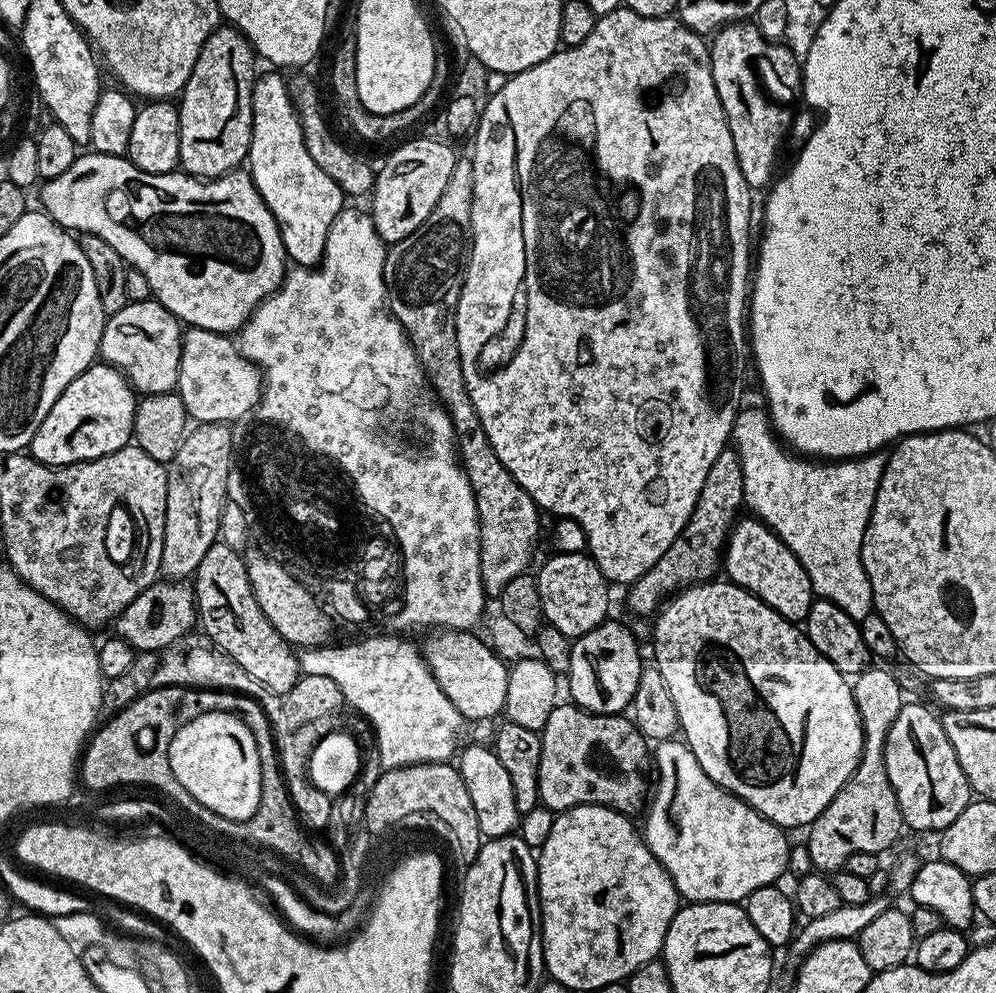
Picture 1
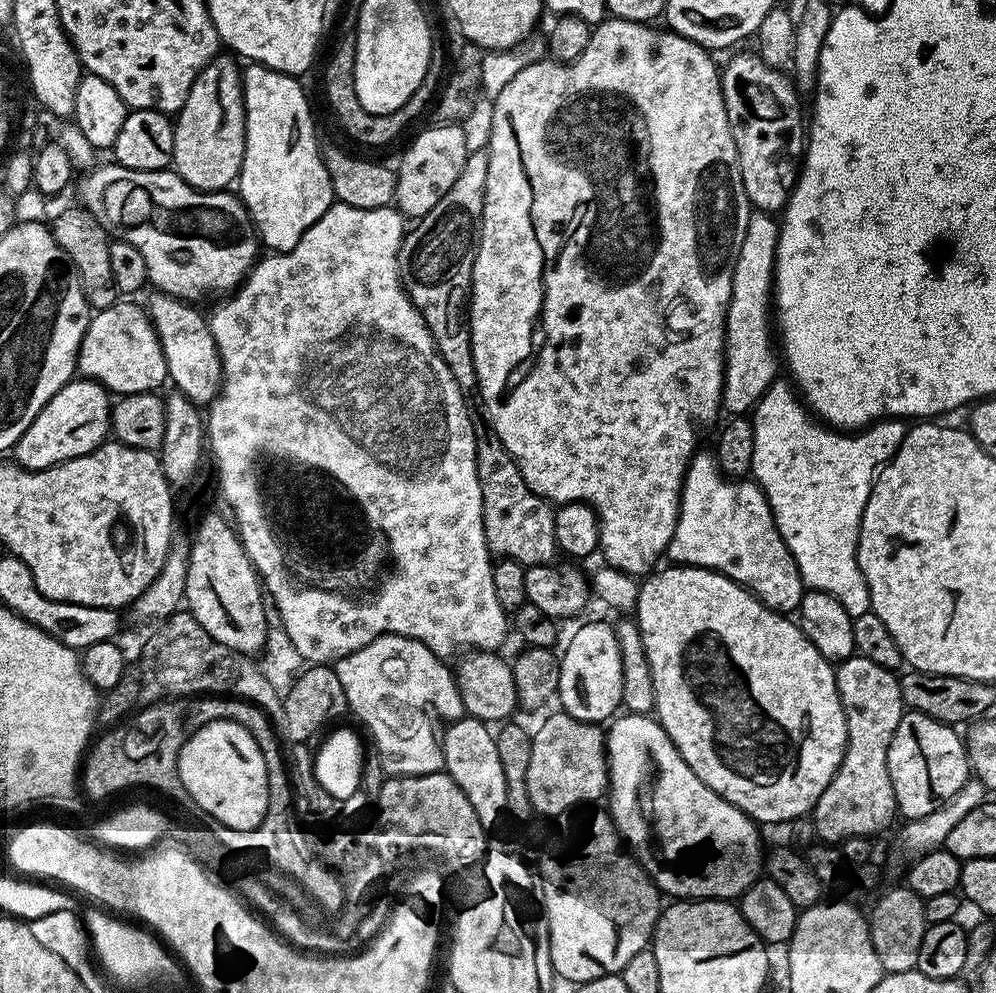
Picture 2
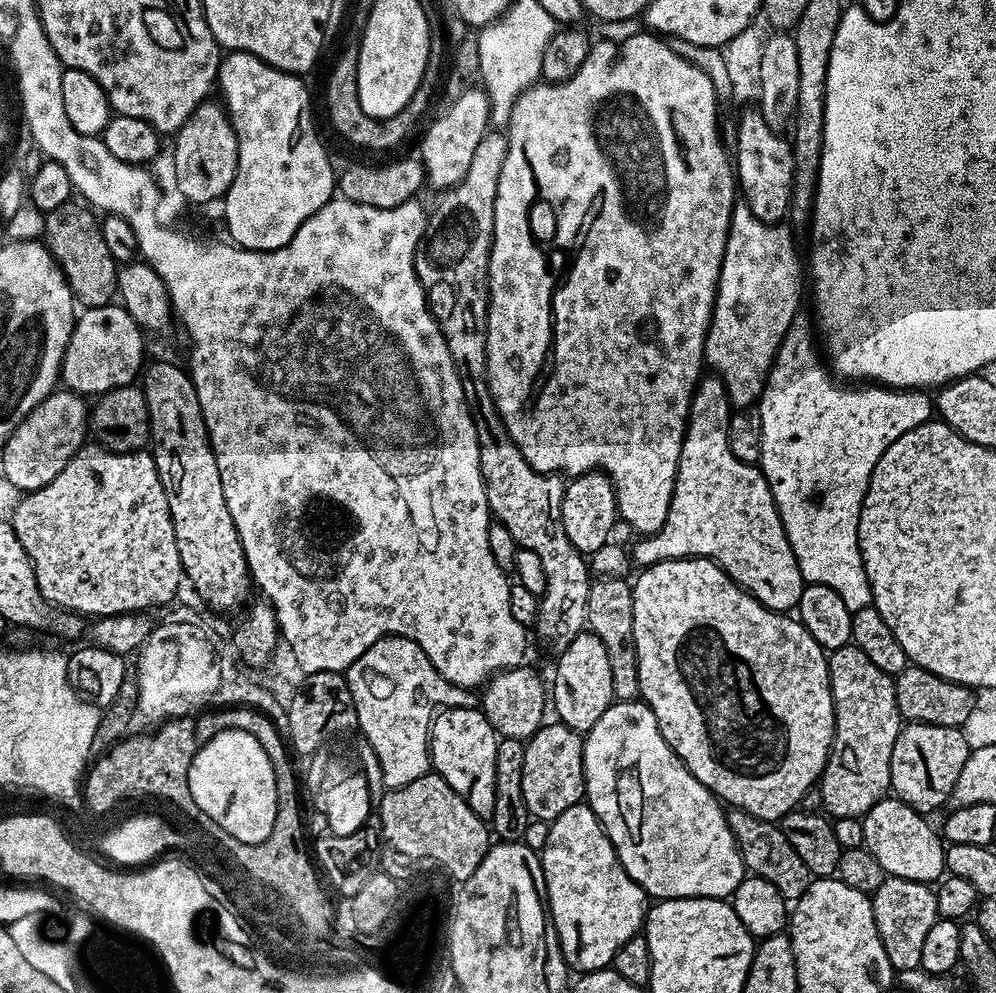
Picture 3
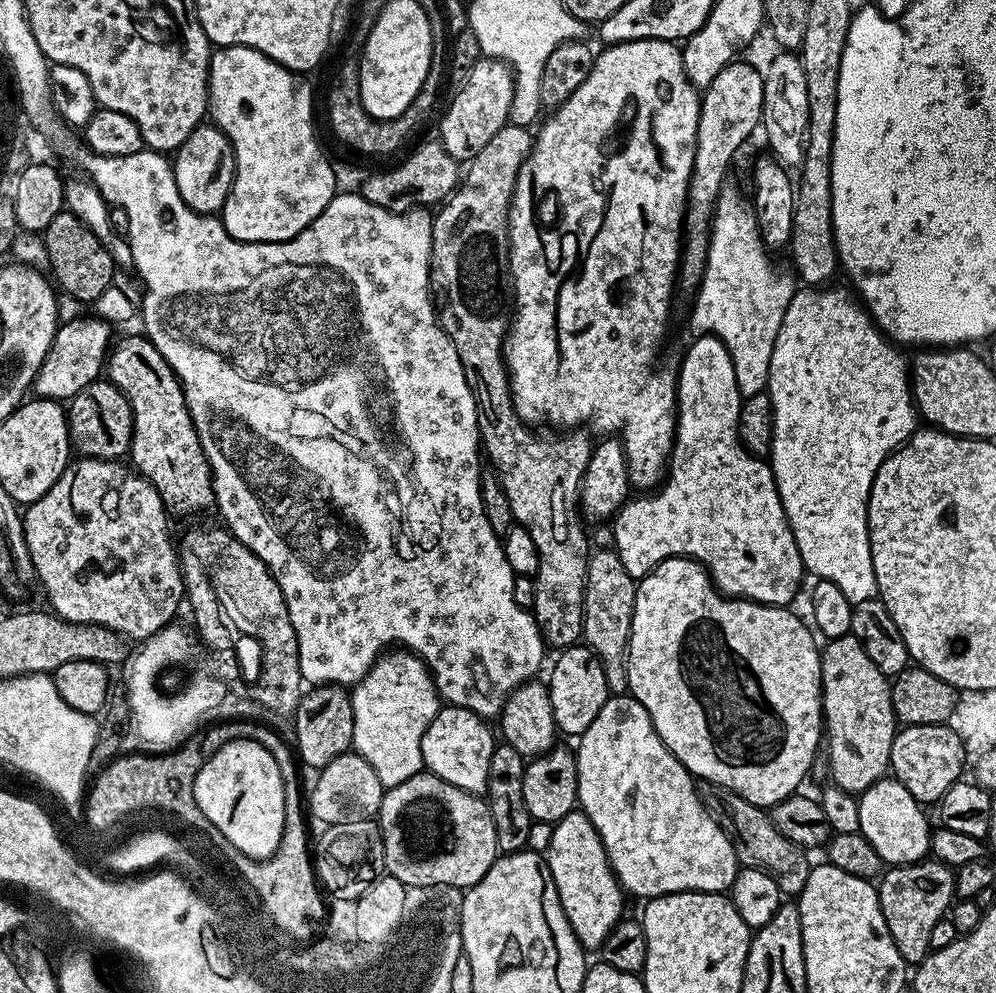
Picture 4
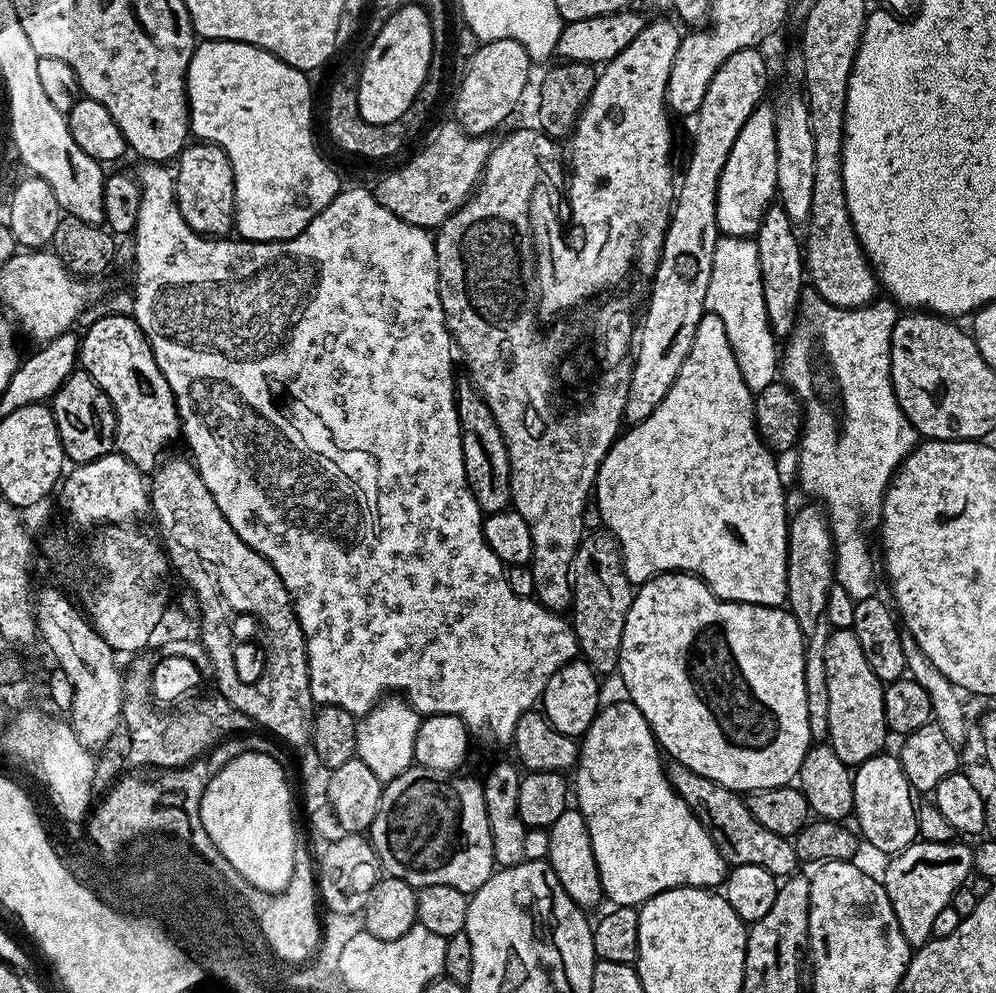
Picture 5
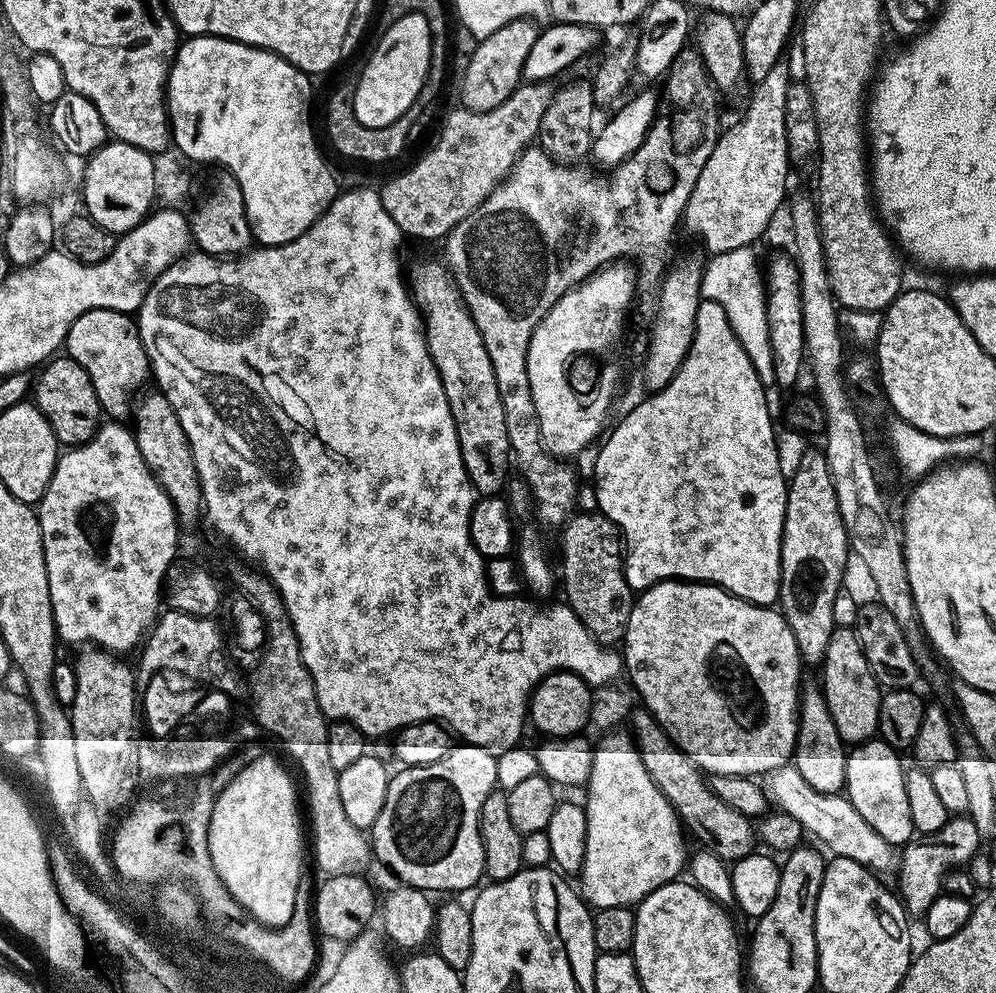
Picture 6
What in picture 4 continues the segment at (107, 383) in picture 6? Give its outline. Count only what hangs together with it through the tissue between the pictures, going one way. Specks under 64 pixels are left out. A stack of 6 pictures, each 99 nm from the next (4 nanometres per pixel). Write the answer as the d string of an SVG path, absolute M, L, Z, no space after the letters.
M142 334L117 339L106 361L106 376L126 394L134 418L130 464L158 490L173 517L192 516L216 503L212 468L190 418L180 379L148 338Z

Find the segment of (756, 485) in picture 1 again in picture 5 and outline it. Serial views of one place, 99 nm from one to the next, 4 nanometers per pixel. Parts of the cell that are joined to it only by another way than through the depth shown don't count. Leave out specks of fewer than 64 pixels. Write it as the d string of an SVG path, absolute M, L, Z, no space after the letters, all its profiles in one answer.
M805 287L800 295L800 307L796 318L796 326L792 329L782 348L782 359L779 361L779 375L801 401L808 402L812 396L812 351L816 343L824 351L832 372L836 375L836 384L840 387L840 404L844 407L844 421L840 428L832 417L832 412L824 404L808 404L804 410L804 427L798 441L800 461L796 464L796 472L800 475L800 488L813 501L822 505L830 521L832 538L835 544L835 583L850 594L854 601L865 600L873 595L872 588L872 552L868 549L868 540L864 537L864 511L873 504L879 505L892 481L900 463L918 443L918 433L906 418L902 406L898 406L898 398L892 385L892 335L898 319L898 308L891 299L880 298L866 304L862 308L839 308L827 304L816 293L816 289Z

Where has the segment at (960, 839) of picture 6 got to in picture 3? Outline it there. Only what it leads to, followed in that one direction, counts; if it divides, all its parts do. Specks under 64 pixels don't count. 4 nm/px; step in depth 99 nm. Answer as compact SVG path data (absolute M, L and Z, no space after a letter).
M885 875L884 881L871 898L874 922L878 926L882 946L886 946L886 958L890 958L893 969L899 973L920 967L926 934L930 934L930 926L934 926L938 919L933 885L914 882L910 878Z

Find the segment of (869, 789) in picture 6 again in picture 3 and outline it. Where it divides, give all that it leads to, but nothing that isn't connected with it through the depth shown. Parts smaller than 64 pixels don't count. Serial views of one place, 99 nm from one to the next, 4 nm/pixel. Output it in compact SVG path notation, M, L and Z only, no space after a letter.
M885 798L862 817L864 825L864 847L877 860L889 876L910 878L914 882L932 884L945 875L945 841L941 833L927 824L925 817L911 808L905 800Z

